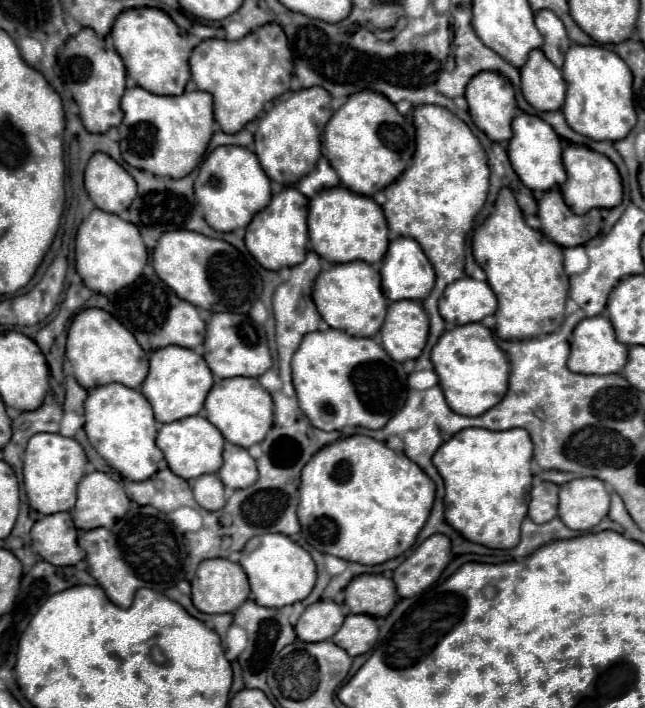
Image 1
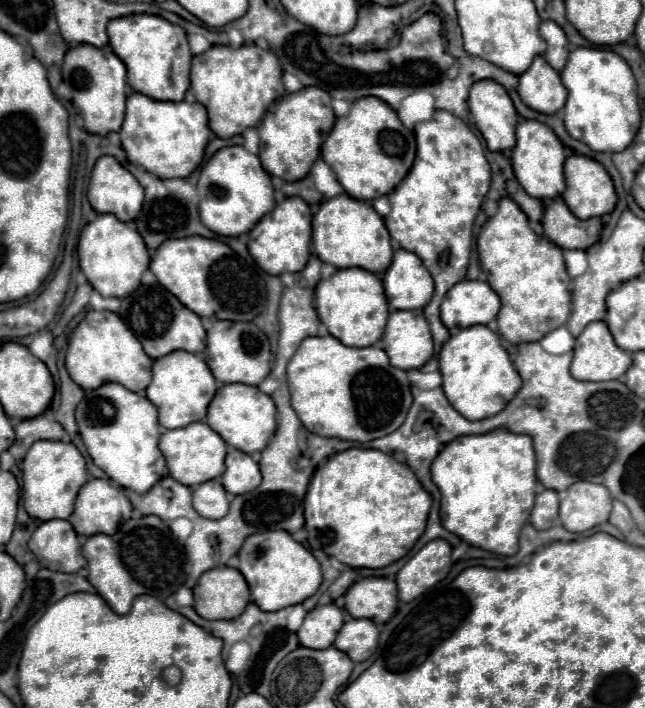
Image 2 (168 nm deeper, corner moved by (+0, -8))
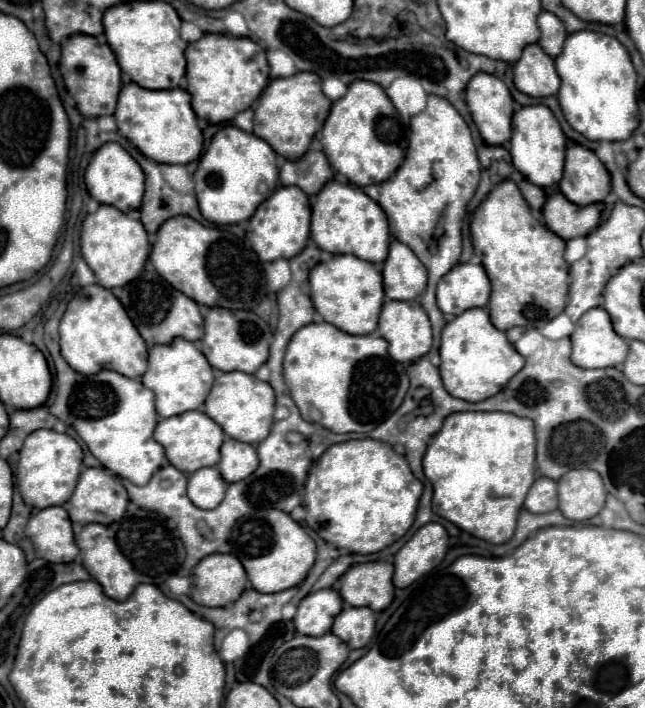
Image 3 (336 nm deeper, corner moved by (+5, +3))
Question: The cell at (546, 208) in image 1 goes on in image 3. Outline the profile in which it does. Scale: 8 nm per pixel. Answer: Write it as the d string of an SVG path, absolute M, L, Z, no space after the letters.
M563 193L549 195L543 207L545 225L565 241L583 237L593 231L599 225L599 215L599 205L579 207L565 199Z

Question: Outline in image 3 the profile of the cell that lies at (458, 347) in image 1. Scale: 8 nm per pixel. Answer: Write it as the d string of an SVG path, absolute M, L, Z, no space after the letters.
M485 307L467 309L445 325L441 333L439 355L439 371L445 389L453 397L461 397L465 401L483 401L497 395L507 385L507 381L521 371L525 363L517 349L507 341L505 331L493 327Z

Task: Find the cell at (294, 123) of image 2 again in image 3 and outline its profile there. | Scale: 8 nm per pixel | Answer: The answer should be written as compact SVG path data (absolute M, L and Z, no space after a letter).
M299 71L291 77L277 77L269 81L267 89L261 93L259 101L253 107L255 111L253 133L269 141L275 153L293 161L307 151L311 139L323 127L329 109L331 101L321 91L321 77L317 77L315 73Z

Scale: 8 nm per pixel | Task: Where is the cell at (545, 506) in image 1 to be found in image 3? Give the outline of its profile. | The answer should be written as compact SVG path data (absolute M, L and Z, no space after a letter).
M539 477L527 493L525 509L529 509L531 513L549 513L557 509L557 481Z

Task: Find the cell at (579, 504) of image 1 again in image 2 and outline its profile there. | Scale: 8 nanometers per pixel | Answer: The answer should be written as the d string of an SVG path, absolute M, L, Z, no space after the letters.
M580 480L572 484L560 500L560 522L568 532L586 532L608 522L612 496L602 484Z

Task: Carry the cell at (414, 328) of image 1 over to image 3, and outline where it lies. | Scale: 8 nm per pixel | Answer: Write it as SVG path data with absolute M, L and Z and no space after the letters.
M385 301L379 333L391 343L391 357L399 363L415 361L431 349L431 325L417 301Z

